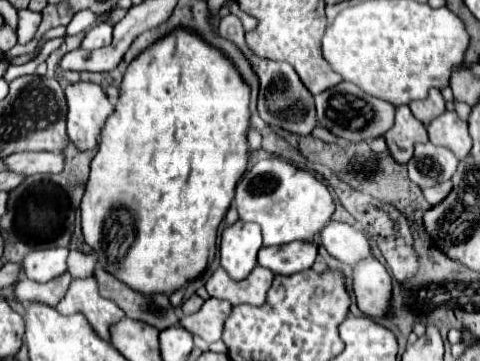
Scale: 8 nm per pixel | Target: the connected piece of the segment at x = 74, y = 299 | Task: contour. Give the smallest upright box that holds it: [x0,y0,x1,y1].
[55,278,125,340]

